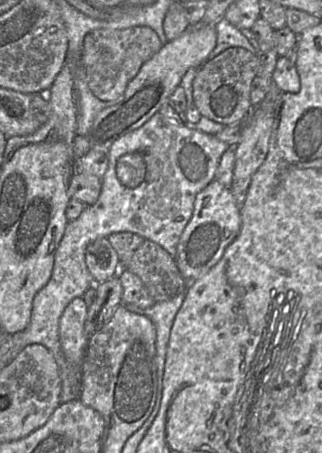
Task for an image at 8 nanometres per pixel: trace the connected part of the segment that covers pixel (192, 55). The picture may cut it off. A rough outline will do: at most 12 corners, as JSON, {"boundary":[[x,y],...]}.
{"boundary":[[214,24],[146,61],[120,102],[76,134],[74,161],[147,122],[216,46]]}

